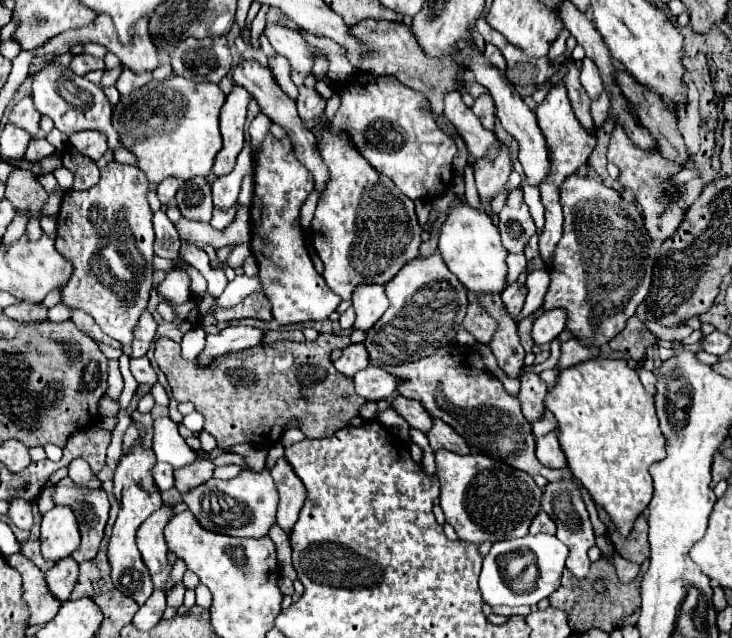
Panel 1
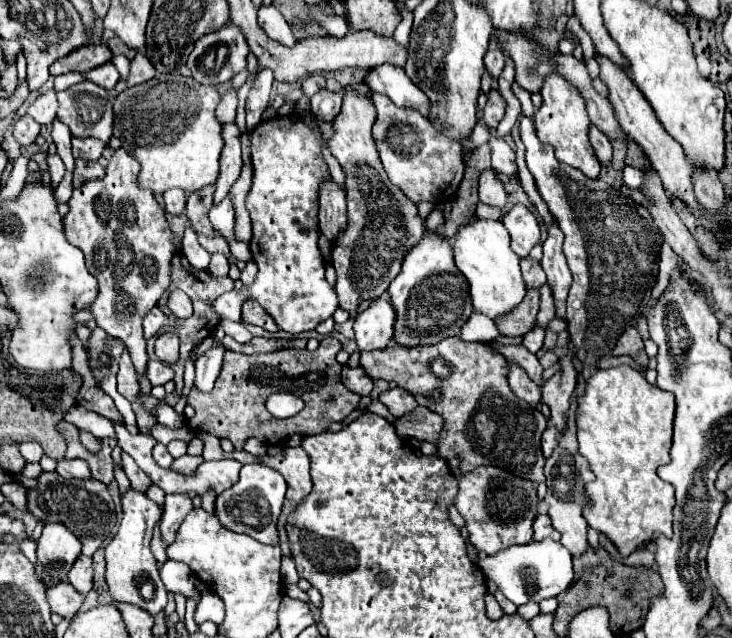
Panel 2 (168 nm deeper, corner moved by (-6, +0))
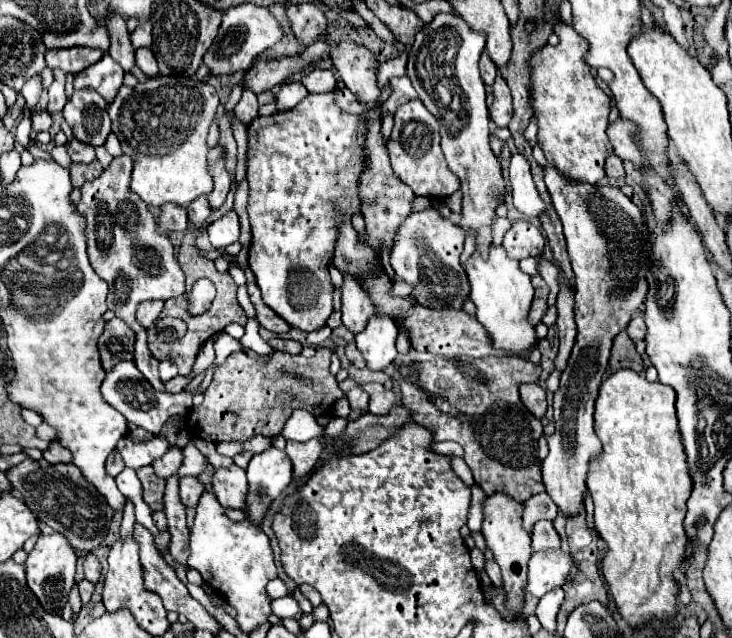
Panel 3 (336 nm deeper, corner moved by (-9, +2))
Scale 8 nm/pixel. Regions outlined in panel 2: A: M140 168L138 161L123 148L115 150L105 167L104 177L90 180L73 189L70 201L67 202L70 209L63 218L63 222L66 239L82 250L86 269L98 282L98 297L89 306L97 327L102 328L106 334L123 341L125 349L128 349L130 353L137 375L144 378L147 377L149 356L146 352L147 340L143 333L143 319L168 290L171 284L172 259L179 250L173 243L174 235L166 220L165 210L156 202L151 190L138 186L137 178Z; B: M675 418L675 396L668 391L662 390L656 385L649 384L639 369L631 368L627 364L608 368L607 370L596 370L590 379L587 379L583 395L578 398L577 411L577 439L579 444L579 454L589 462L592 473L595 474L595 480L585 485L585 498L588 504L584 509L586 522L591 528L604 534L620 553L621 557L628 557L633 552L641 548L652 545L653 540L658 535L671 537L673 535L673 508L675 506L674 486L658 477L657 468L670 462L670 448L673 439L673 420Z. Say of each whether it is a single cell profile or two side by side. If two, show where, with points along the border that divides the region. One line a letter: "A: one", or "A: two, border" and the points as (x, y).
A: one
B: one

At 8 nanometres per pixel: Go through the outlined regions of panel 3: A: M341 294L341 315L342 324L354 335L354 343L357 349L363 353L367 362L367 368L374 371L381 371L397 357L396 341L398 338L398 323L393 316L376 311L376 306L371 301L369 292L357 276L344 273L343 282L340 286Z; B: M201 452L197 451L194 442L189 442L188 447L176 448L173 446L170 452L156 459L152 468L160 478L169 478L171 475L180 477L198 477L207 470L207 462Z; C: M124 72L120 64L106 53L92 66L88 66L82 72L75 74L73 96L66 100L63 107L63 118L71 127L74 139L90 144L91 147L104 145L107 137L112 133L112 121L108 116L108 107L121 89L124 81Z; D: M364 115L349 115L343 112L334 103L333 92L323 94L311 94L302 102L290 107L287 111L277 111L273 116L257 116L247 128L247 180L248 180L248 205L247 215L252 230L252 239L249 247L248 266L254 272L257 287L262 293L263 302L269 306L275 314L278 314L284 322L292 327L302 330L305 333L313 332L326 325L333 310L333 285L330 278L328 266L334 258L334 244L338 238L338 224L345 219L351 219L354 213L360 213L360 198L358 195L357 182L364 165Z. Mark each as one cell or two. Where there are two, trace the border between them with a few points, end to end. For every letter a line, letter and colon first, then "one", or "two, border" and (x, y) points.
A: two, border (375, 310), (365, 321), (364, 327), (355, 335)
B: two, border (182, 448), (183, 462), (175, 472), (176, 474)
C: two, border (75, 89), (87, 86), (92, 87), (109, 103)
D: one

